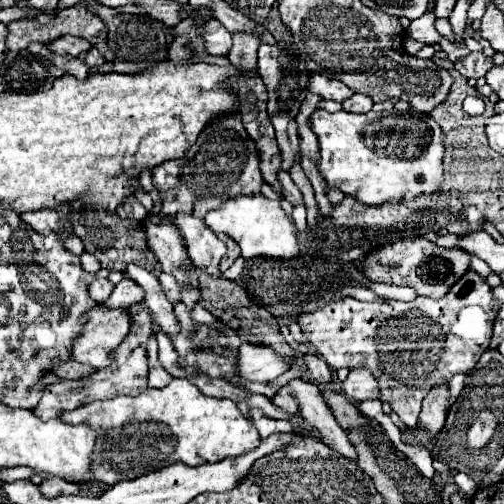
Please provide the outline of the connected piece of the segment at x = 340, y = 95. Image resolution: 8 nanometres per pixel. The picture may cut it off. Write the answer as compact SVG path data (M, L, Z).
M312 75L308 87L310 87L310 91L322 95L322 99L332 99L332 101L338 101L338 103L342 103L344 99L348 99L354 93L344 83L340 83L336 79L328 79L324 75Z

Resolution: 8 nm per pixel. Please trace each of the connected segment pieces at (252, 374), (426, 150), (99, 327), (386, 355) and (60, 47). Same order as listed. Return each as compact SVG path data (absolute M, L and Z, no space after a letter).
M244 343L238 353L238 371L248 381L270 383L278 375L290 369L290 361L284 355L272 351L264 343Z
M344 109L330 113L330 111L314 111L310 115L310 129L318 137L318 171L322 173L326 185L332 189L340 189L344 195L350 195L364 205L382 205L388 201L408 201L414 197L432 195L442 179L442 157L444 147L440 141L440 125L430 115L420 115L418 111L370 111L364 115L354 115Z
M96 305L88 311L88 323L82 335L76 339L72 359L88 363L96 369L112 363L110 353L124 341L130 329L130 317L126 309L108 309Z
M474 271L466 273L450 291L446 297L442 299L432 299L432 297L416 297L416 301L410 301L410 303L402 303L402 301L370 301L370 303L364 303L364 301L356 301L352 297L344 297L344 299L338 299L338 301L332 301L332 303L326 303L324 307L320 307L318 311L314 313L305 313L297 318L297 322L304 331L306 339L314 345L316 353L320 357L326 359L326 363L332 367L332 369L338 369L338 367L348 367L348 369L354 369L354 367L368 367L372 369L378 385L380 385L380 393L382 393L382 401L388 401L392 411L398 413L398 417L402 419L402 423L410 429L414 429L418 425L418 415L420 415L420 407L422 407L422 399L428 395L428 391L432 389L432 383L438 383L438 381L448 381L452 379L456 373L468 373L472 371L472 367L478 363L480 355L488 349L490 345L490 337L492 337L492 325L494 325L494 319L496 319L496 313L500 309L500 303L494 299L492 295L492 289L490 285L486 283L486 279Z
M62 35L60 39L54 39L54 43L48 43L48 47L52 51L58 51L62 55L70 53L74 57L90 51L90 43L86 39L80 39L80 37L74 37L74 35Z

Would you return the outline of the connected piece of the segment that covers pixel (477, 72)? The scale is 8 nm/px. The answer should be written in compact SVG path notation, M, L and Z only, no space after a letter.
M470 53L468 57L460 59L454 67L466 79L480 79L492 67L492 59L486 57L484 53Z

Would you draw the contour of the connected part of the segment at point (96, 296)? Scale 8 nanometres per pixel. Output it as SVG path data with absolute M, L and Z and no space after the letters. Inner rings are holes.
M96 279L88 291L90 291L90 297L96 301L96 303L104 303L104 299L108 299L108 295L112 293L112 283L108 279Z

